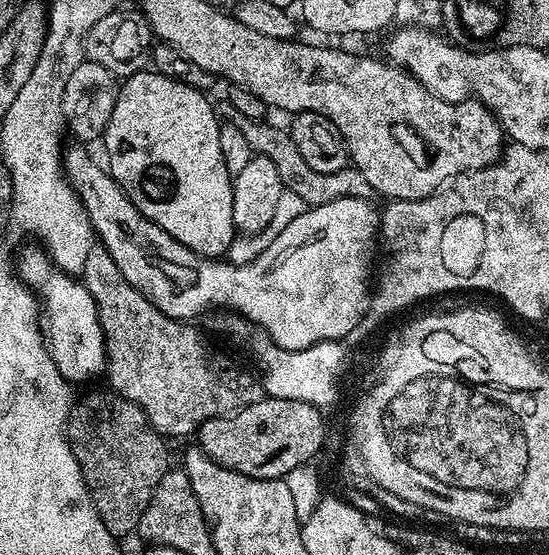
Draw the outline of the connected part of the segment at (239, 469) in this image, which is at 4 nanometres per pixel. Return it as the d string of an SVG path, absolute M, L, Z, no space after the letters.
M268 395L259 403L251 403L229 417L212 417L197 428L196 444L211 460L219 463L224 469L235 471L239 475L247 475L251 479L271 479L280 481L295 467L310 464L313 456L321 449L325 441L325 421L322 410L311 403L303 403L295 399L279 399Z

